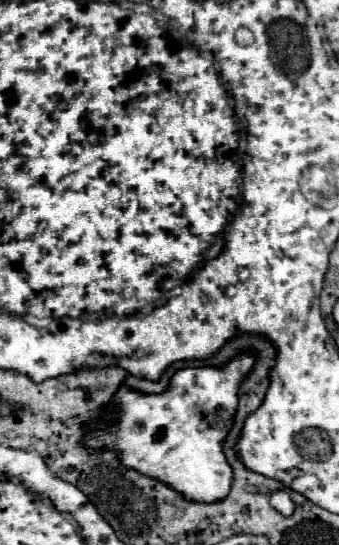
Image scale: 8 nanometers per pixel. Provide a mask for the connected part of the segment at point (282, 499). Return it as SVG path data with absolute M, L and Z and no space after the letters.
M275 490L275 492L271 492L271 506L273 506L279 514L283 514L283 516L293 516L293 512L295 512L295 508L297 508L297 504L293 502L293 498L291 498L285 490Z

